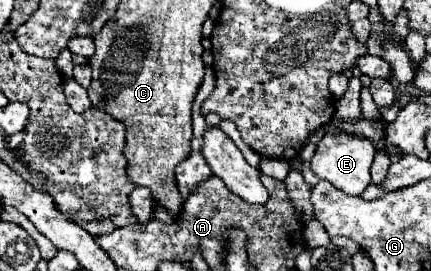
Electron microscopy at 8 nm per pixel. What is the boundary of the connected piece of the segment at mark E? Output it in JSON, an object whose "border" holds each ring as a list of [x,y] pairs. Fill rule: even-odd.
{"border":[[[327,132],[317,144],[317,150],[309,166],[315,176],[329,180],[341,192],[347,192],[349,196],[359,196],[371,184],[369,170],[371,170],[373,158],[375,158],[375,146],[367,138],[353,136],[347,132]]]}

